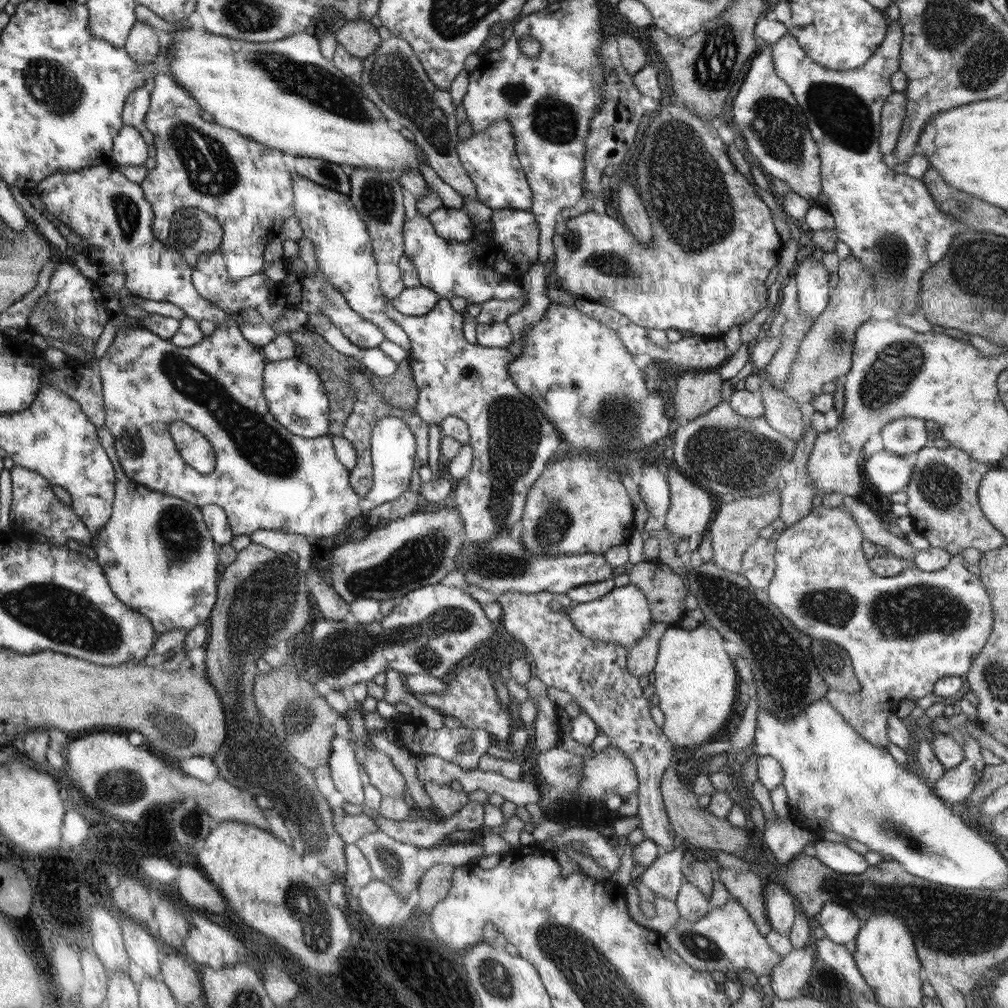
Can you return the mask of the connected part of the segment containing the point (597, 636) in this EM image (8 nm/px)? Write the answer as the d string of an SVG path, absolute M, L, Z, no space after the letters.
M630 583L621 587L615 586L600 600L574 603L566 607L565 611L582 636L600 642L613 642L626 649L644 638L654 622L645 594L637 586Z

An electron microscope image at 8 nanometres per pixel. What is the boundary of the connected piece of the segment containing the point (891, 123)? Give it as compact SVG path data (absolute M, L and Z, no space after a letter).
M893 91L883 104L879 143L885 159L887 159L888 155L892 154L898 142L905 117L906 106L907 96L904 92L898 91Z

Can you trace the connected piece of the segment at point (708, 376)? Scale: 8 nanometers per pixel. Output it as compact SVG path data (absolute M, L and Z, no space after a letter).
M716 370L684 371L679 374L674 392L677 416L684 416L690 421L710 412L722 402L720 390L723 382Z

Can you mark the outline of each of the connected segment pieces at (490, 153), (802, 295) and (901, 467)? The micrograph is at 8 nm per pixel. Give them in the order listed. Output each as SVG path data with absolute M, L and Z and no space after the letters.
M505 118L497 120L484 132L457 142L456 150L476 187L477 199L485 206L492 210L512 208L515 211L530 211L532 209L533 192L515 151L511 124Z
M808 258L796 267L792 278L797 282L798 306L814 321L829 303L832 287L828 270L818 260Z
M882 450L865 459L862 468L880 493L891 496L907 490L914 472L912 461L912 457L900 457Z

